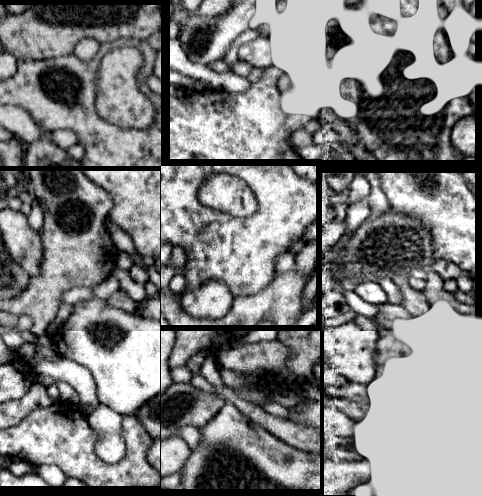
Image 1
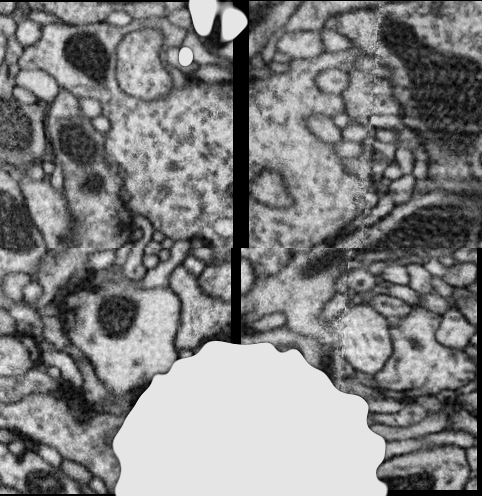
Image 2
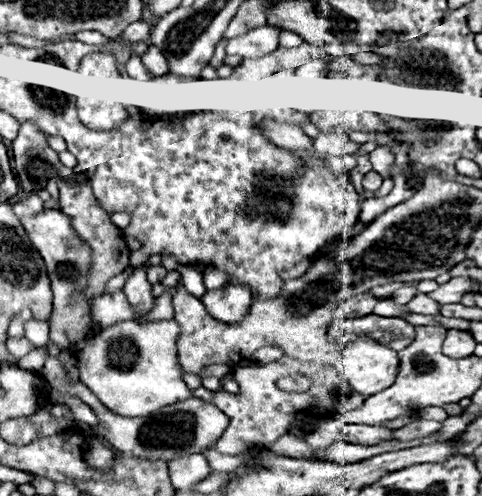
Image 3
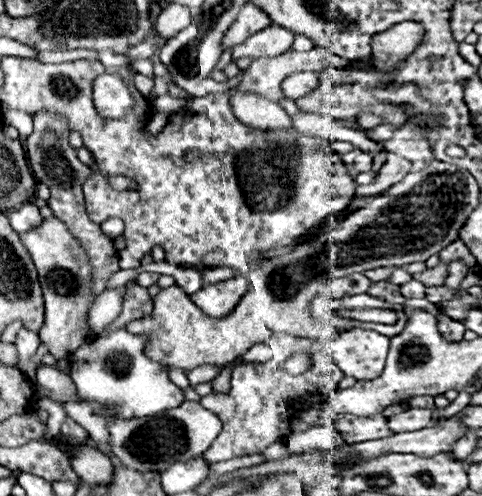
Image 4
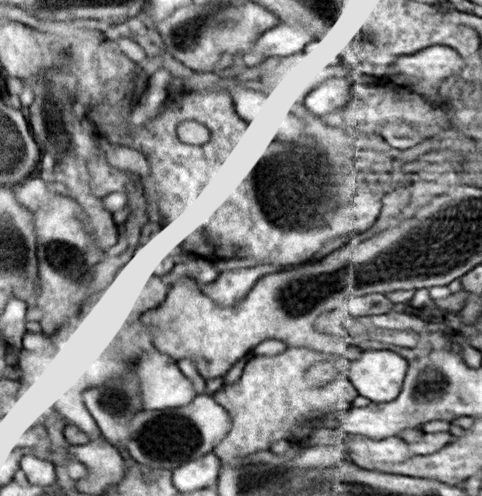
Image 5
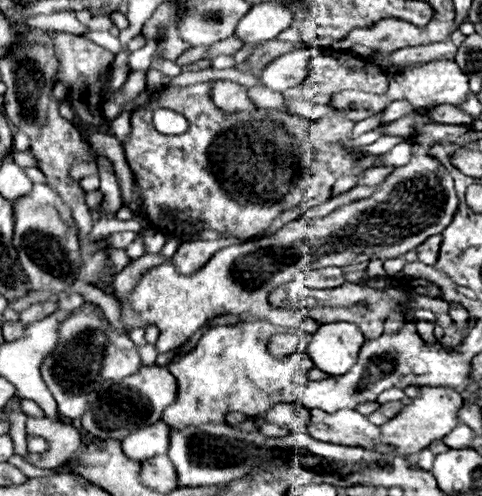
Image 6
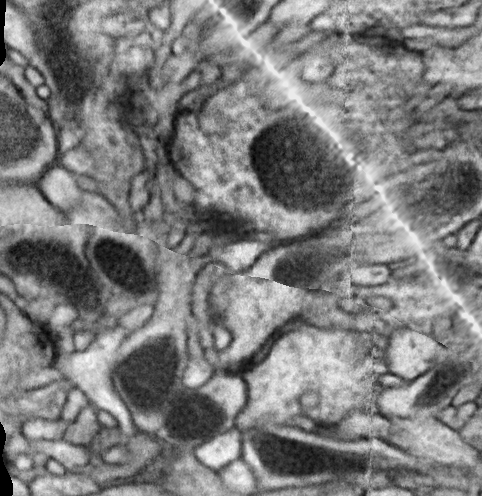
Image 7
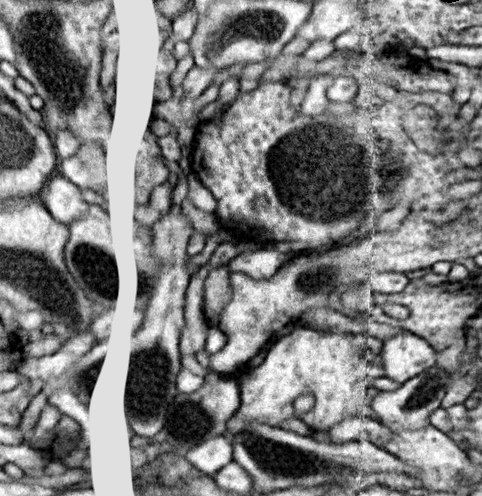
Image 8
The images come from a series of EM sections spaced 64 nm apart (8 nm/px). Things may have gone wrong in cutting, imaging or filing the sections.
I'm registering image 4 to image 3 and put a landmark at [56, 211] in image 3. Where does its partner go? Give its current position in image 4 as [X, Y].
[47, 219]

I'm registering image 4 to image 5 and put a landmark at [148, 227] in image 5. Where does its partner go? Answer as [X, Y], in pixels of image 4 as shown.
[150, 250]

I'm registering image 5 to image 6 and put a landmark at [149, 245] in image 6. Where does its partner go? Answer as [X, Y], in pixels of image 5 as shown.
[191, 271]

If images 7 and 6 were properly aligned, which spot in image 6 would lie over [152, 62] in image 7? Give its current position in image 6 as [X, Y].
[109, 60]

